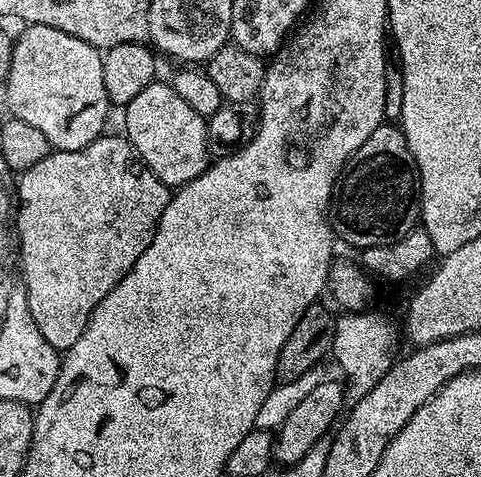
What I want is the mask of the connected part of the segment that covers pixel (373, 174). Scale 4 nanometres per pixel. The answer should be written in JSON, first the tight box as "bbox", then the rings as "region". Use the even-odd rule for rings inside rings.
{"bbox":[329,124,421,248],"region":[[[383,124],[367,136],[367,140],[346,160],[333,187],[333,197],[329,200],[329,225],[338,239],[349,246],[364,248],[367,246],[386,246],[405,239],[411,231],[418,229],[421,217],[421,199],[419,197],[419,179],[417,165],[405,144],[405,134],[400,125]]]}

